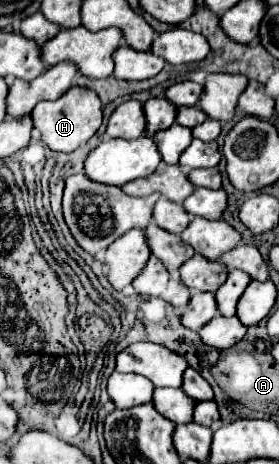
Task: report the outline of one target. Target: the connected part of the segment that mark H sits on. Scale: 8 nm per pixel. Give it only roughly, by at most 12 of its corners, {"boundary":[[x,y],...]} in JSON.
{"boundary":[[73,86],[31,112],[43,142],[73,152],[101,126],[95,90]]}

